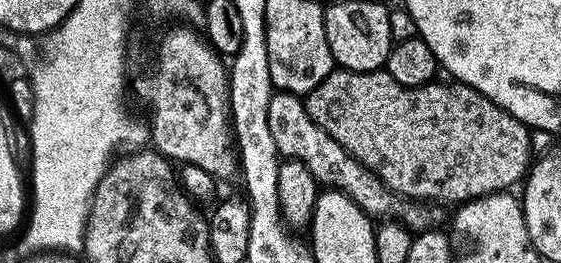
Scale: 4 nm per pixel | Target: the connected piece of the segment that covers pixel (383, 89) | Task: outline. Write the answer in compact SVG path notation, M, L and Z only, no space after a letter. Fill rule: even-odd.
M334 69L308 96L310 117L346 153L377 172L382 182L399 195L413 201L459 205L497 191L508 191L527 176L534 162L532 131L506 109L494 105L490 97L464 83L433 81L424 87L398 85L387 69L346 71Z

